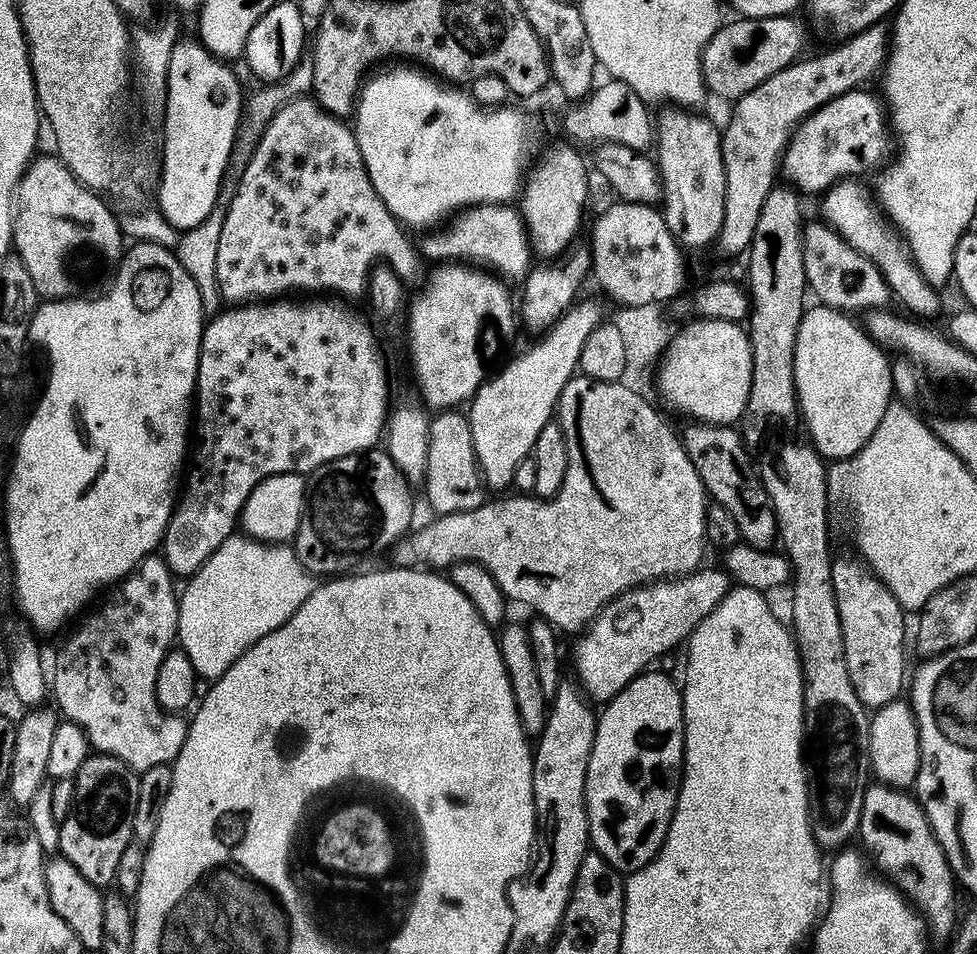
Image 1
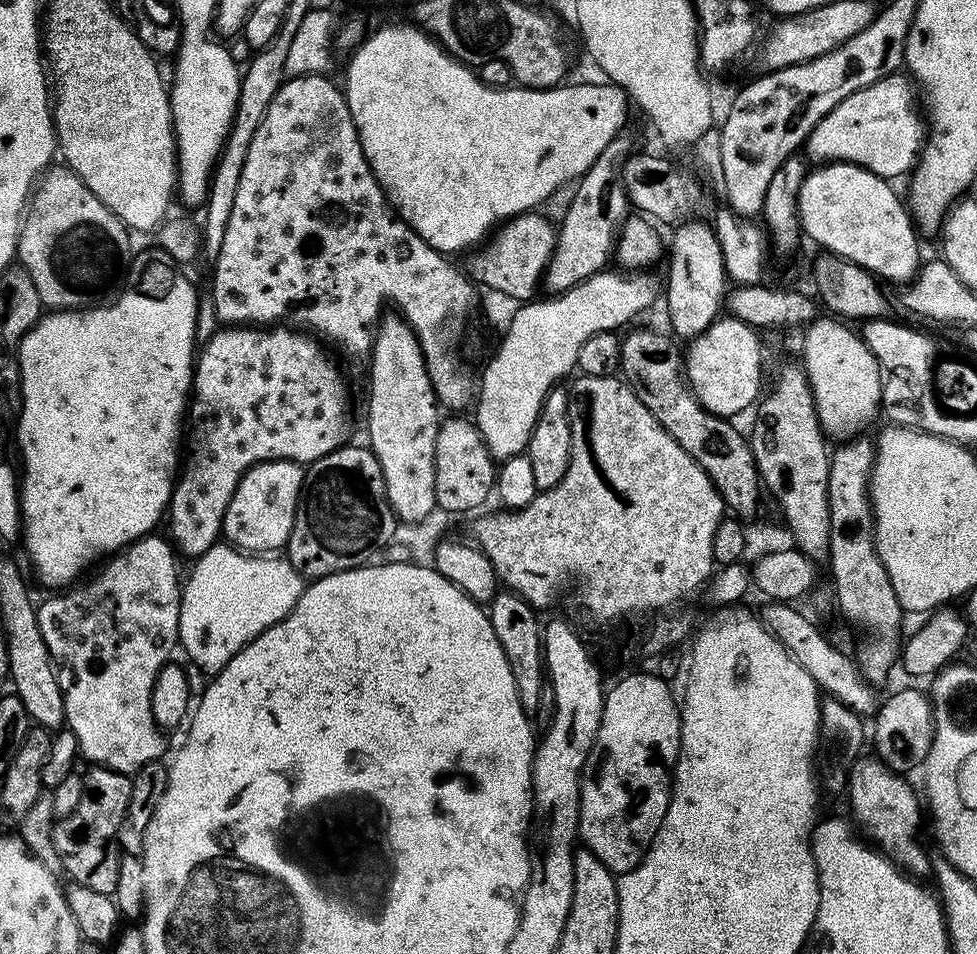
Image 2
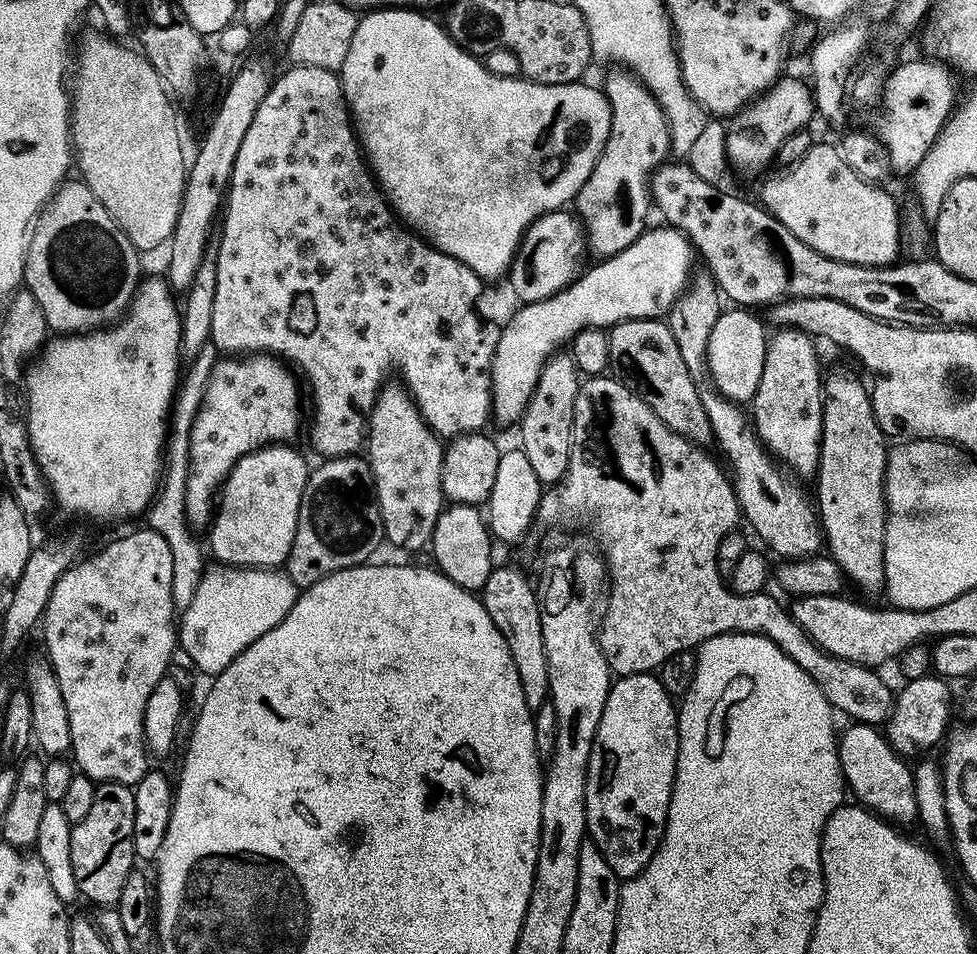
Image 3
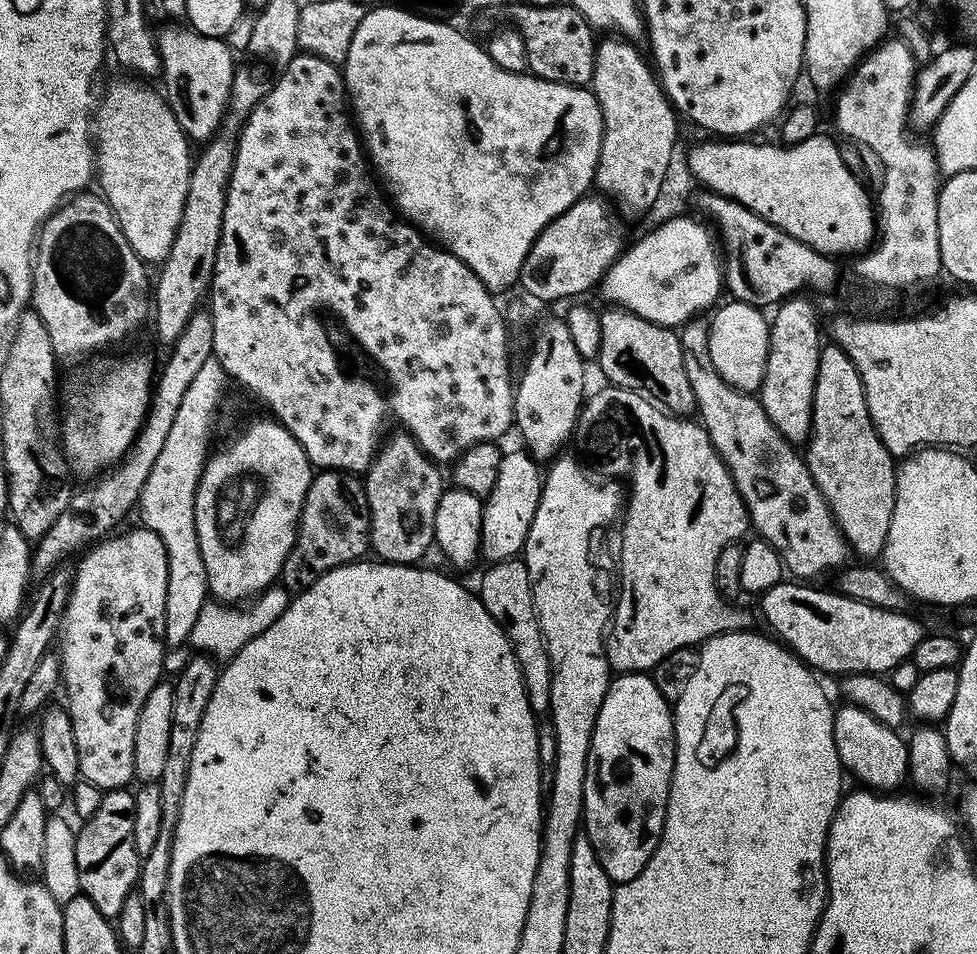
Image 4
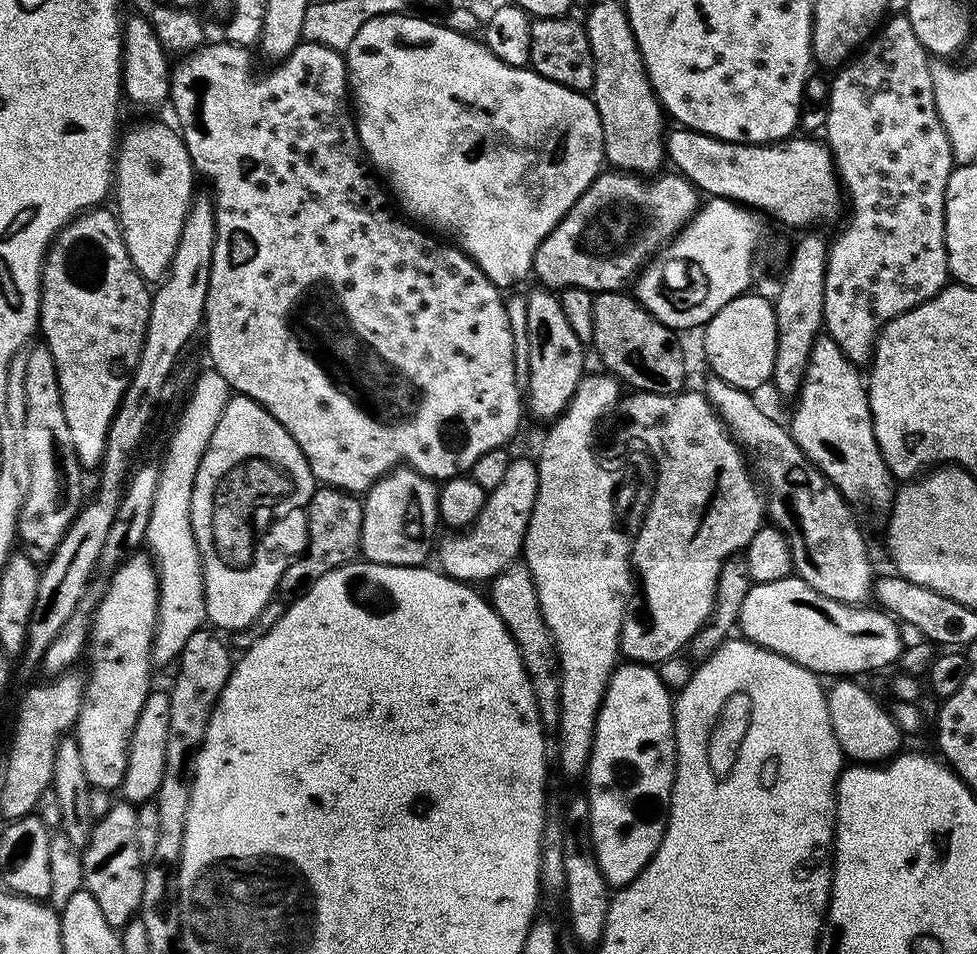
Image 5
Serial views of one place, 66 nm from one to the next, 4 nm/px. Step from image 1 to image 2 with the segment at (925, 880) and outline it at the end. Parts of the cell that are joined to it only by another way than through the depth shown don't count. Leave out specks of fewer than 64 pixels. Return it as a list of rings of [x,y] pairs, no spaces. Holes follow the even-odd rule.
[[[879,758],[871,759],[857,759],[848,776],[846,790],[850,794],[852,812],[856,815],[855,823],[861,829],[864,827],[872,831],[871,839],[893,863],[900,865],[913,877],[927,877],[930,872],[930,852],[924,849],[920,841],[921,797],[918,792],[916,797],[915,790],[904,781],[907,779],[901,773],[895,772]]]

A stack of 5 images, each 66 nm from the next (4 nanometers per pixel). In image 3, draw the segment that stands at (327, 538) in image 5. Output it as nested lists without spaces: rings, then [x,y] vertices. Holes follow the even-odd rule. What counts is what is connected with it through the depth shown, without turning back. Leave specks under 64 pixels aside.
[[[363,455],[333,456],[319,461],[321,464],[311,469],[302,494],[298,510],[298,526],[290,554],[286,561],[289,578],[295,582],[297,589],[312,587],[331,572],[340,572],[343,568],[354,568],[373,559],[372,551],[382,544],[382,532],[378,519],[378,509],[373,503],[372,467]]]

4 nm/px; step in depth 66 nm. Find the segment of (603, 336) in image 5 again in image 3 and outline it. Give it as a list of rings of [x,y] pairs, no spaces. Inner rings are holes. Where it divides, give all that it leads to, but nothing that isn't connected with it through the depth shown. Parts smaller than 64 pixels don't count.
[[[653,318],[651,320],[623,320],[621,324],[613,324],[608,332],[608,372],[622,384],[627,384],[636,395],[642,398],[642,402],[646,402],[646,406],[650,406],[650,410],[654,410],[654,414],[658,414],[658,418],[664,425],[674,434],[678,434],[682,438],[686,438],[693,446],[708,446],[713,443],[712,427],[710,426],[710,418],[706,418],[706,412],[700,401],[700,391],[697,383],[690,378],[690,372],[686,370],[686,362],[682,362],[682,354],[678,351],[678,342],[674,342],[674,334],[670,334],[670,326],[663,319]]]

